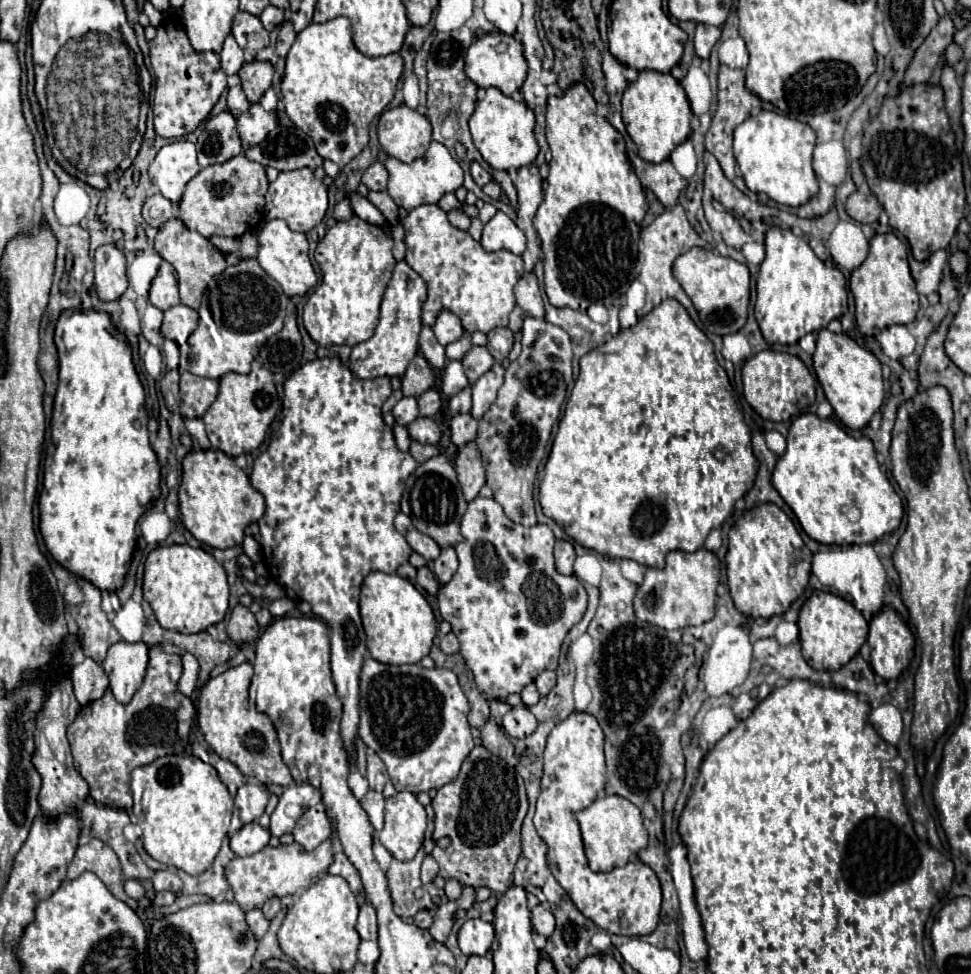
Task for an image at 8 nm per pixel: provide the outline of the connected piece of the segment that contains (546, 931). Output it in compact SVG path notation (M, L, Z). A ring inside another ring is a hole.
M536 906L532 910L532 926L540 936L548 938L554 932L554 916L548 916L546 912L548 912L546 906ZM538 910L542 912L542 916L538 916Z

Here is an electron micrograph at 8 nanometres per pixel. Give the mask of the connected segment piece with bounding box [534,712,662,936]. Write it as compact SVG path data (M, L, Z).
M574 712L560 722L548 736L544 750L544 774L540 796L536 802L534 826L538 836L548 846L548 866L560 886L568 892L576 908L590 918L598 928L620 936L650 934L660 918L662 890L650 866L640 860L630 860L622 868L608 874L592 872L584 856L580 826L576 814L592 804L606 784L604 734L596 718L586 712Z

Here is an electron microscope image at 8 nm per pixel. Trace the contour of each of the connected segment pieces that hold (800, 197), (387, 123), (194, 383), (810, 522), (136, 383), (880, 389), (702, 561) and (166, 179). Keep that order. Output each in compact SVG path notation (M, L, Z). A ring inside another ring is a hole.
M772 110L750 116L734 130L734 156L746 186L752 192L764 192L774 202L786 206L802 206L818 192L816 174L812 170L814 144L816 134L808 124Z
M402 104L382 112L378 140L388 156L412 162L428 150L428 144L432 142L432 126L426 116Z
M190 372L181 374L179 381L181 394L180 414L184 418L202 418L218 394L218 380L202 378Z
M806 412L792 420L786 440L788 440L788 446L786 446L786 452L778 456L776 468L772 472L772 484L780 492L784 502L792 508L800 526L812 540L822 544L838 544L838 546L872 544L882 540L884 534L900 526L900 520L904 516L902 498L892 488L888 476L880 470L874 444L868 436L852 438L830 418L820 420L816 414ZM852 512L858 512L858 516L852 518Z
M64 310L55 324L54 342L58 348L58 360L60 360L60 382L54 397L54 412L52 412L52 446L50 454L44 460L44 488L40 494L40 530L46 542L46 548L50 554L62 564L66 570L72 570L74 574L90 580L100 590L118 590L124 584L124 576L130 566L130 558L136 546L136 522L138 518L152 506L152 502L160 496L160 464L156 458L154 448L148 440L148 416L146 416L146 402L144 402L144 388L136 374L134 362L132 362L132 348L128 342L116 338L120 332L114 328L112 318L108 312L96 312L96 310Z
M828 328L818 330L816 352L814 352L814 370L822 390L832 404L836 416L852 430L864 428L872 414L882 408L884 402L884 380L880 370L880 360L866 348L858 346L846 334L834 334Z
M704 548L688 554L688 552L670 552L666 556L666 566L662 570L648 568L644 582L638 586L636 598L634 598L634 610L636 616L644 622L650 622L658 628L676 630L676 628L688 628L688 626L700 626L714 618L714 604L716 604L716 586L720 582L720 562L714 552L708 552Z
M178 140L162 146L148 168L152 184L170 202L178 202L182 198L184 186L198 172L200 164L196 160L196 148L190 140Z

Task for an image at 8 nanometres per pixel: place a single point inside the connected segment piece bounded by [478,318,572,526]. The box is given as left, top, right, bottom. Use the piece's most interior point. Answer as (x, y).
(513, 434)

